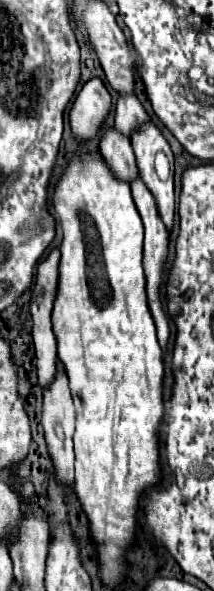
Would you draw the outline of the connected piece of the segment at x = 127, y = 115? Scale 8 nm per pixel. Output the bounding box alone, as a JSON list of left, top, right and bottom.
[115,94,149,138]

